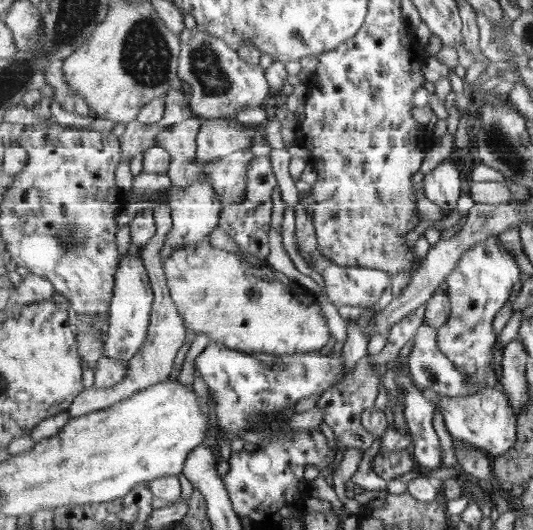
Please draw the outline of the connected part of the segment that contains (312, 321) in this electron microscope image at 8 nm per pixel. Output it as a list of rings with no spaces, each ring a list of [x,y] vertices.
[[[198,242],[198,246],[190,248],[190,252],[180,250],[179,248],[173,250],[172,254],[165,259],[165,272],[168,274],[167,279],[172,298],[178,307],[178,311],[180,311],[180,314],[184,317],[186,328],[188,328],[188,330],[194,330],[195,334],[206,334],[210,342],[216,342],[216,344],[222,344],[228,348],[234,348],[248,353],[268,353],[277,356],[284,354],[310,354],[310,352],[322,350],[322,348],[326,348],[326,346],[330,344],[331,328],[328,326],[327,317],[324,316],[322,306],[320,306],[319,303],[314,304],[308,294],[299,289],[295,289],[294,283],[288,279],[288,276],[275,270],[266,262],[254,267],[241,258],[241,256],[234,254],[234,252],[226,252],[226,250],[216,248],[208,242]]]

